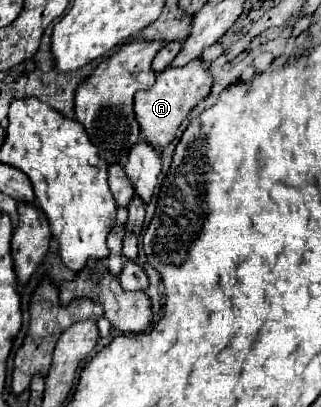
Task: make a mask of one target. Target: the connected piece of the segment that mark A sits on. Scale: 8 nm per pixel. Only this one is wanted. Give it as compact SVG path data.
M200 58L194 62L188 62L182 68L168 66L166 70L162 70L156 76L154 86L146 92L138 92L136 100L134 100L134 112L136 112L140 130L144 134L144 140L150 142L156 150L166 148L176 138L176 130L186 120L190 110L196 108L196 104L210 94L212 84L214 84L214 78L212 78L206 62Z

